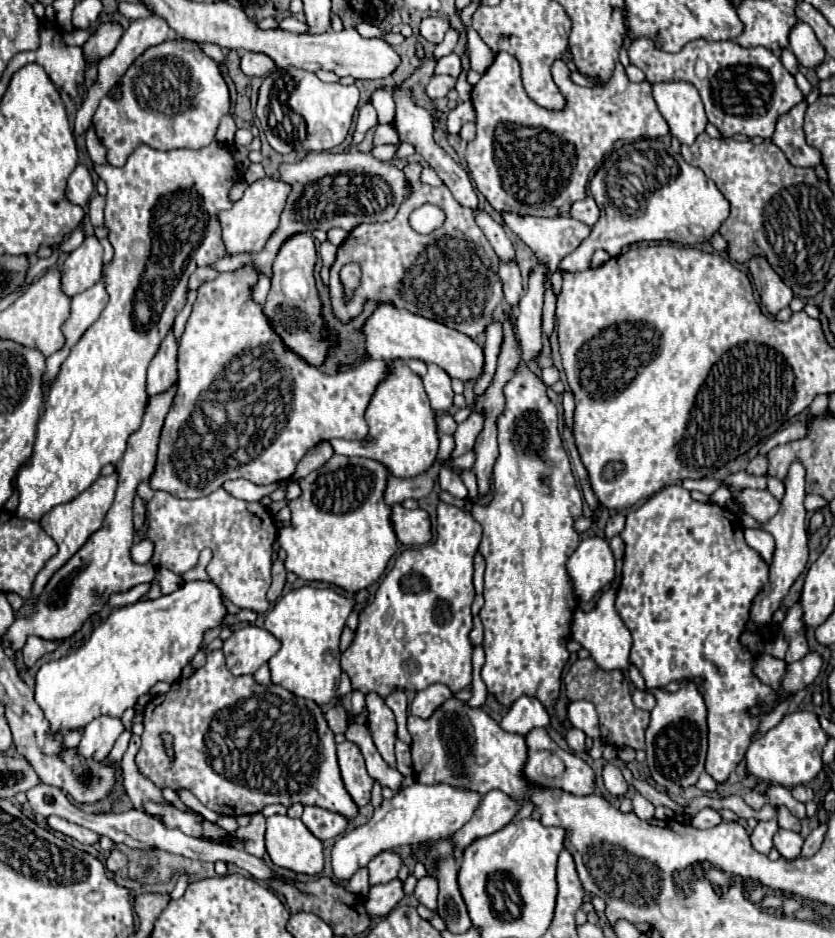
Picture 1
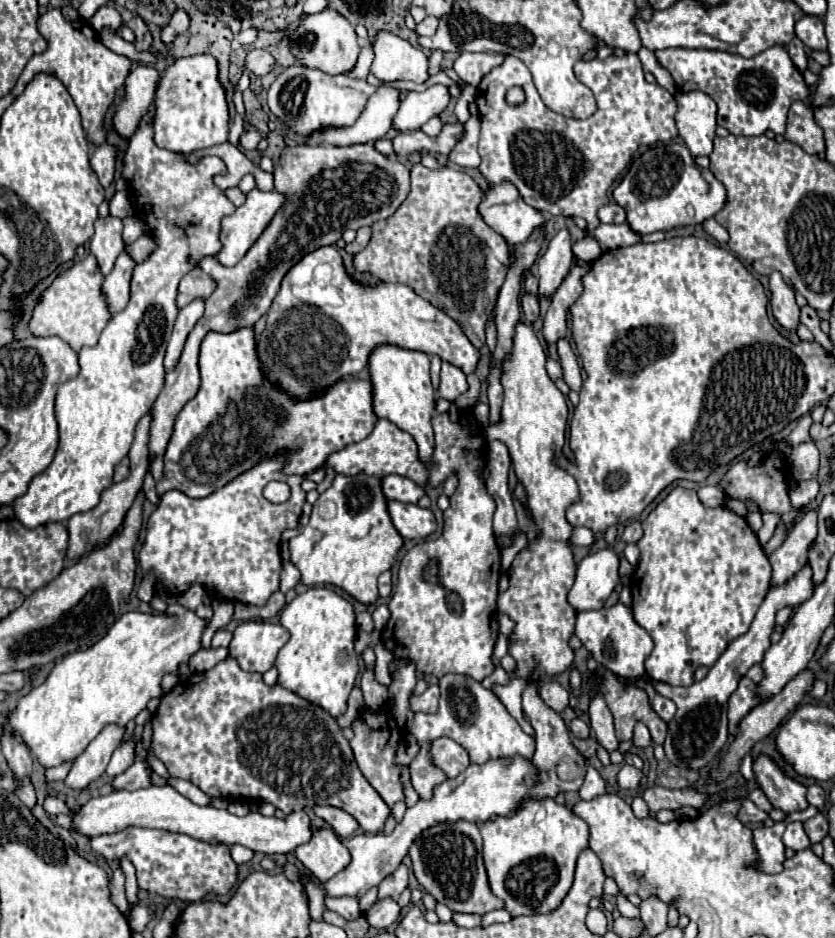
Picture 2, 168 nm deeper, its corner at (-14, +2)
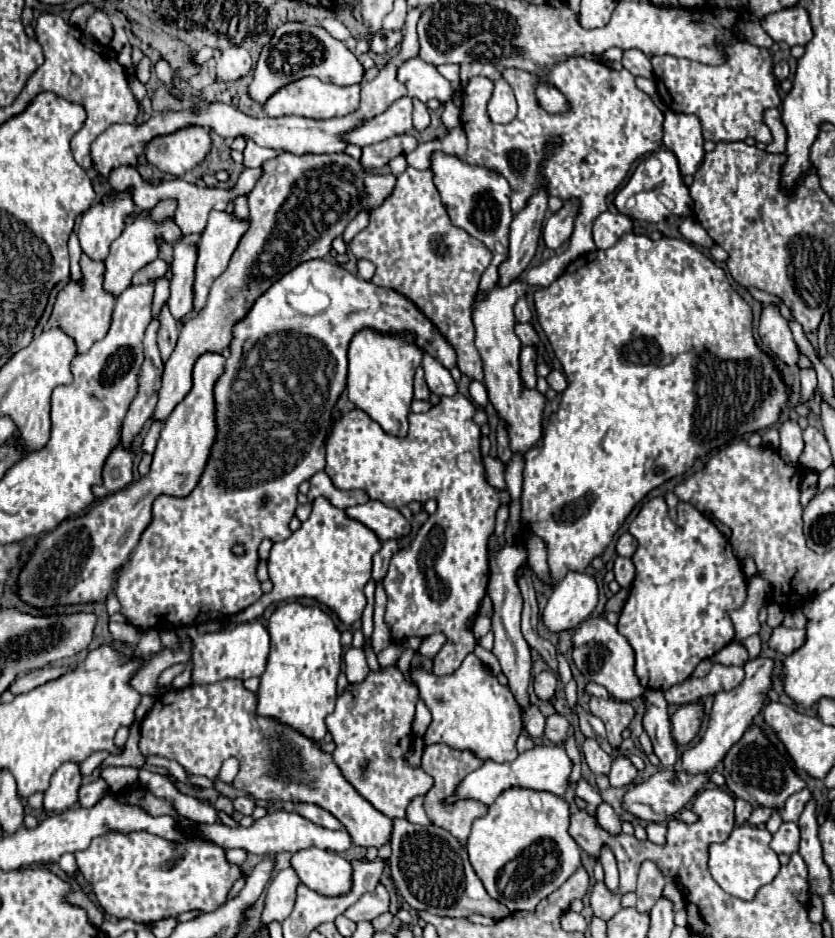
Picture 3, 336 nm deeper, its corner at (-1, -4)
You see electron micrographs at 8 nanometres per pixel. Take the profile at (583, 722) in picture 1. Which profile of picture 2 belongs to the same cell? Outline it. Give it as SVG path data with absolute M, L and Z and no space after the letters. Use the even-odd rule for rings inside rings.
M599 695L593 697L593 701L589 705L589 719L591 719L591 729L593 729L599 745L603 745L607 751L617 749L619 741L615 737L613 715L603 697L599 697Z

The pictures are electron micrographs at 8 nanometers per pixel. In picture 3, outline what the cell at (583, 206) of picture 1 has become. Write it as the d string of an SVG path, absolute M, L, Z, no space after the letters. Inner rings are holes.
M602 213L594 221L594 243L598 249L610 249L616 241L634 229L634 221L624 213Z

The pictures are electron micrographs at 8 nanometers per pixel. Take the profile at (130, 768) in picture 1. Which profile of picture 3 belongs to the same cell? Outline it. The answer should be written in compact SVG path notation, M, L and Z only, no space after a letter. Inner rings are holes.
M100 777L88 785L82 785L80 791L78 791L78 803L80 807L92 807L94 803L98 803L102 799L102 793L106 789L106 781Z

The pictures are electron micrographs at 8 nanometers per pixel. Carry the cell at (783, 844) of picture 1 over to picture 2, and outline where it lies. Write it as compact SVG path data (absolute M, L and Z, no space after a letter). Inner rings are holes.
M789 823L783 833L783 843L785 843L785 847L791 847L793 851L811 847L811 841L809 841L807 833L803 831L803 823Z

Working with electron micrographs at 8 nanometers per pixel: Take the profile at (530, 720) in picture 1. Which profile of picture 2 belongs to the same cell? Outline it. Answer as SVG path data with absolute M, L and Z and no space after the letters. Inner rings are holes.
M557 681L543 683L539 687L539 697L549 709L553 709L557 713L561 713L569 705L569 693Z

